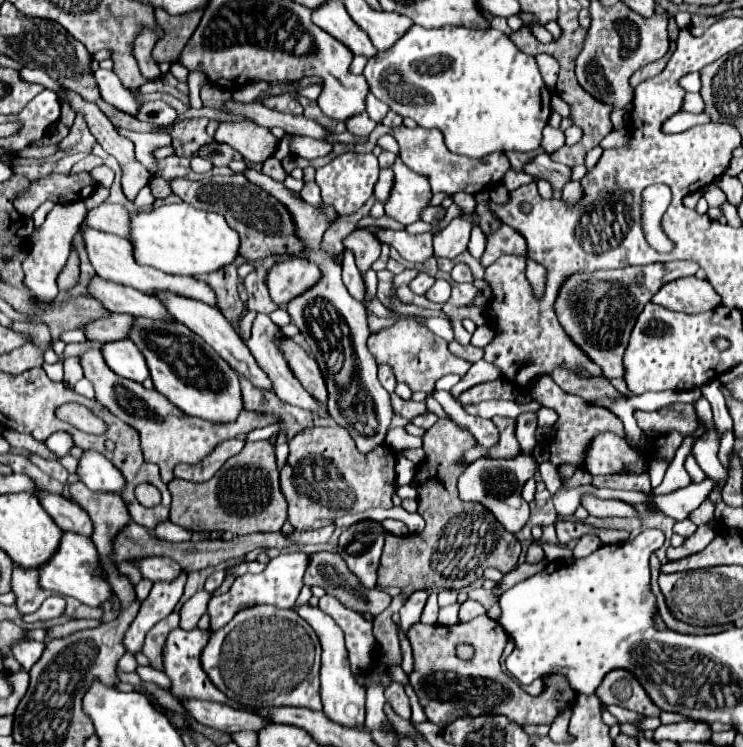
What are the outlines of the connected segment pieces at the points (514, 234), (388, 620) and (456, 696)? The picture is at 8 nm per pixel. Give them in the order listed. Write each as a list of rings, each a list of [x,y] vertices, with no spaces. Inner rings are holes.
[[[503,226],[497,232],[493,232],[491,236],[487,236],[487,248],[485,248],[485,254],[481,256],[481,262],[483,262],[483,266],[489,266],[505,254],[527,256],[525,238],[511,226]]]
[[[449,418],[437,420],[423,436],[425,460],[417,466],[411,486],[417,490],[419,514],[425,518],[425,528],[419,534],[407,536],[387,534],[377,568],[377,586],[397,586],[401,588],[403,598],[397,599],[397,604],[390,604],[373,620],[373,634],[381,646],[383,662],[387,668],[401,666],[397,632],[399,626],[393,622],[393,614],[398,613],[415,590],[425,590],[433,586],[459,590],[461,586],[469,586],[477,578],[481,578],[485,568],[493,566],[507,574],[515,568],[519,560],[519,540],[511,532],[507,532],[481,502],[463,502],[457,494],[457,478],[469,466],[461,462],[461,456],[475,446],[475,438],[467,430],[459,430]]]
[[[479,616],[465,624],[455,626],[427,626],[415,624],[409,630],[409,642],[413,646],[415,670],[409,676],[413,690],[419,696],[419,702],[427,714],[427,720],[445,728],[453,720],[461,716],[485,716],[485,714],[503,714],[511,722],[525,726],[525,724],[553,724],[553,720],[563,712],[575,706],[577,692],[569,686],[565,676],[549,674],[543,676],[545,690],[539,696],[529,696],[517,680],[507,676],[501,666],[499,658],[503,648],[509,642],[507,632],[503,630],[497,620],[489,616]],[[469,644],[475,648],[473,658],[461,660],[457,656],[457,646]]]

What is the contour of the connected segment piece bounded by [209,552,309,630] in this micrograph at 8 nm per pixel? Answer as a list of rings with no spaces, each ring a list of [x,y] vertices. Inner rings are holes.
[[[283,552],[283,554],[277,554],[275,558],[271,558],[271,562],[267,564],[267,568],[263,572],[239,576],[233,582],[233,586],[229,588],[229,592],[211,598],[211,602],[209,602],[211,630],[223,628],[223,624],[227,624],[233,618],[233,614],[237,614],[237,610],[245,604],[271,604],[271,606],[277,606],[277,608],[291,608],[297,594],[303,588],[303,574],[305,574],[307,566],[309,566],[309,554],[305,554],[305,552]]]

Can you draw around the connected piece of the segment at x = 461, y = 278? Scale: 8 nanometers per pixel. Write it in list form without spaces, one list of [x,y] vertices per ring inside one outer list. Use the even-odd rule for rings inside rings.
[[[459,262],[455,264],[455,268],[451,270],[451,278],[455,278],[455,282],[469,282],[471,280],[471,274],[469,274],[469,266]]]

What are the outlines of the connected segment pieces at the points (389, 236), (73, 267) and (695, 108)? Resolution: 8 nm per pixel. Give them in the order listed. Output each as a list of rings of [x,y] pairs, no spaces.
[[[379,230],[379,242],[385,242],[385,244],[397,248],[403,258],[407,258],[409,262],[415,262],[415,264],[421,264],[429,256],[433,256],[431,238],[433,238],[433,232],[411,236],[405,230],[401,230],[401,232]]]
[[[71,248],[67,264],[57,276],[57,286],[61,292],[67,292],[77,284],[77,280],[79,280],[79,256],[77,256],[77,250]]]
[[[687,92],[685,98],[683,98],[683,106],[681,106],[683,112],[693,112],[693,114],[699,114],[703,112],[703,100],[699,94],[691,94]]]

